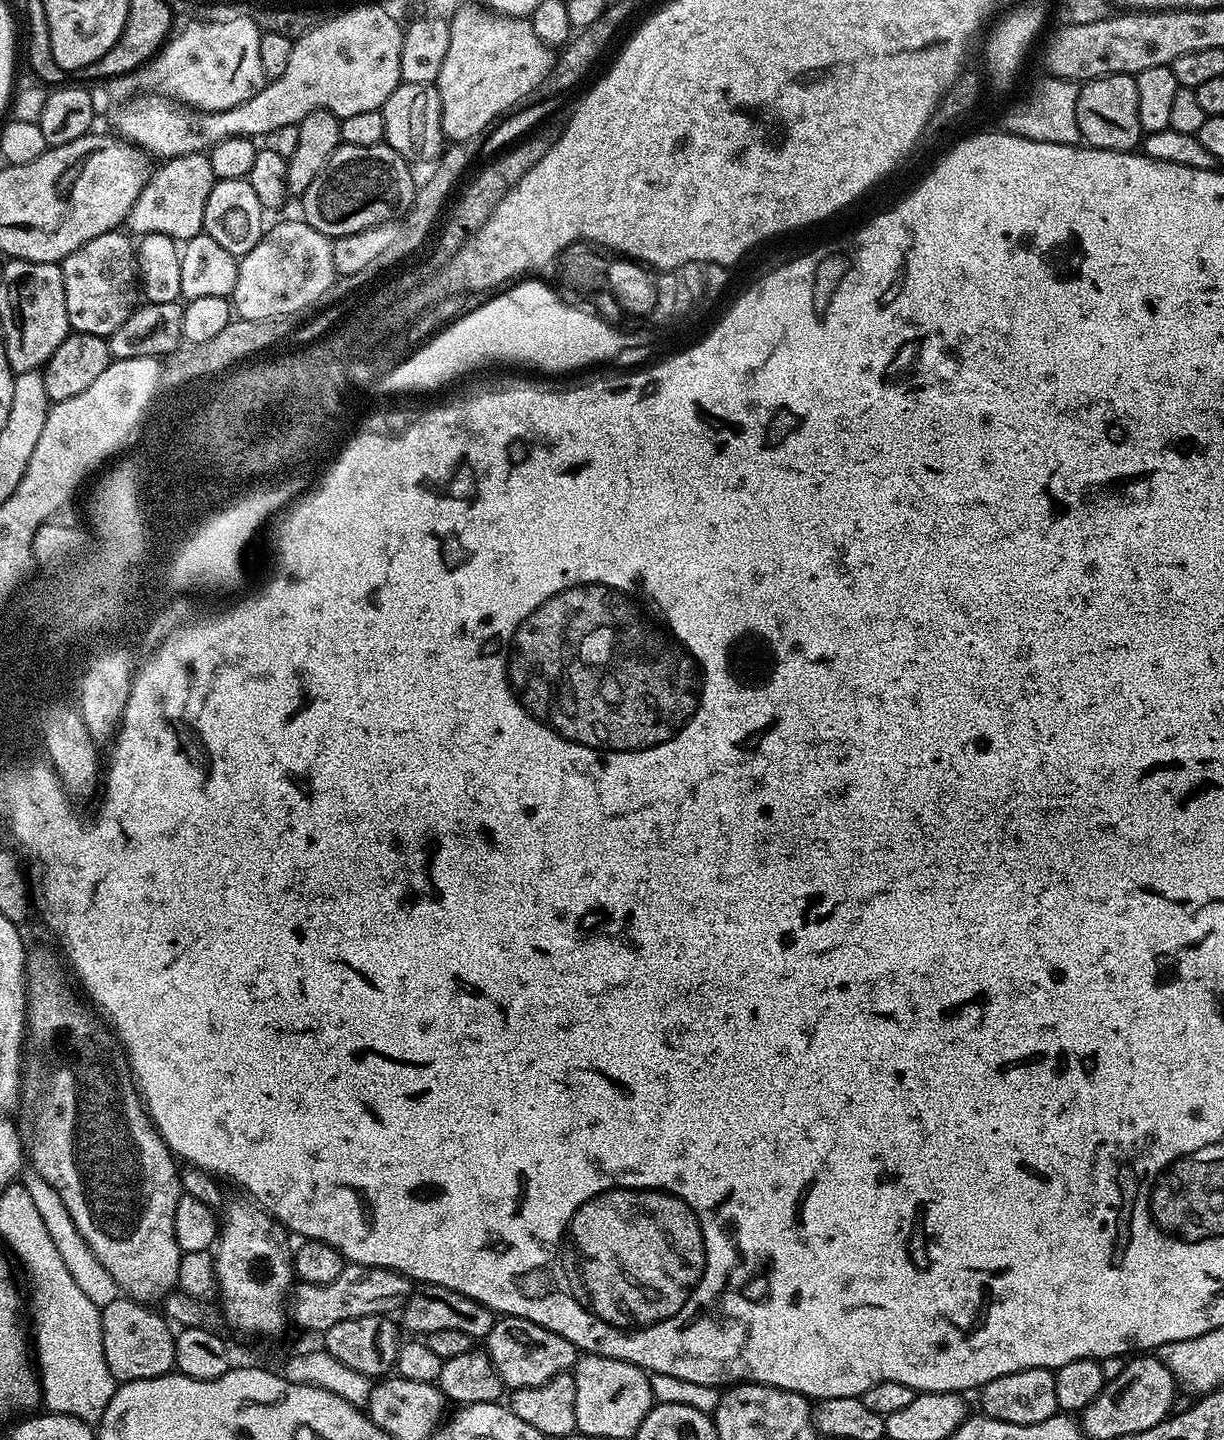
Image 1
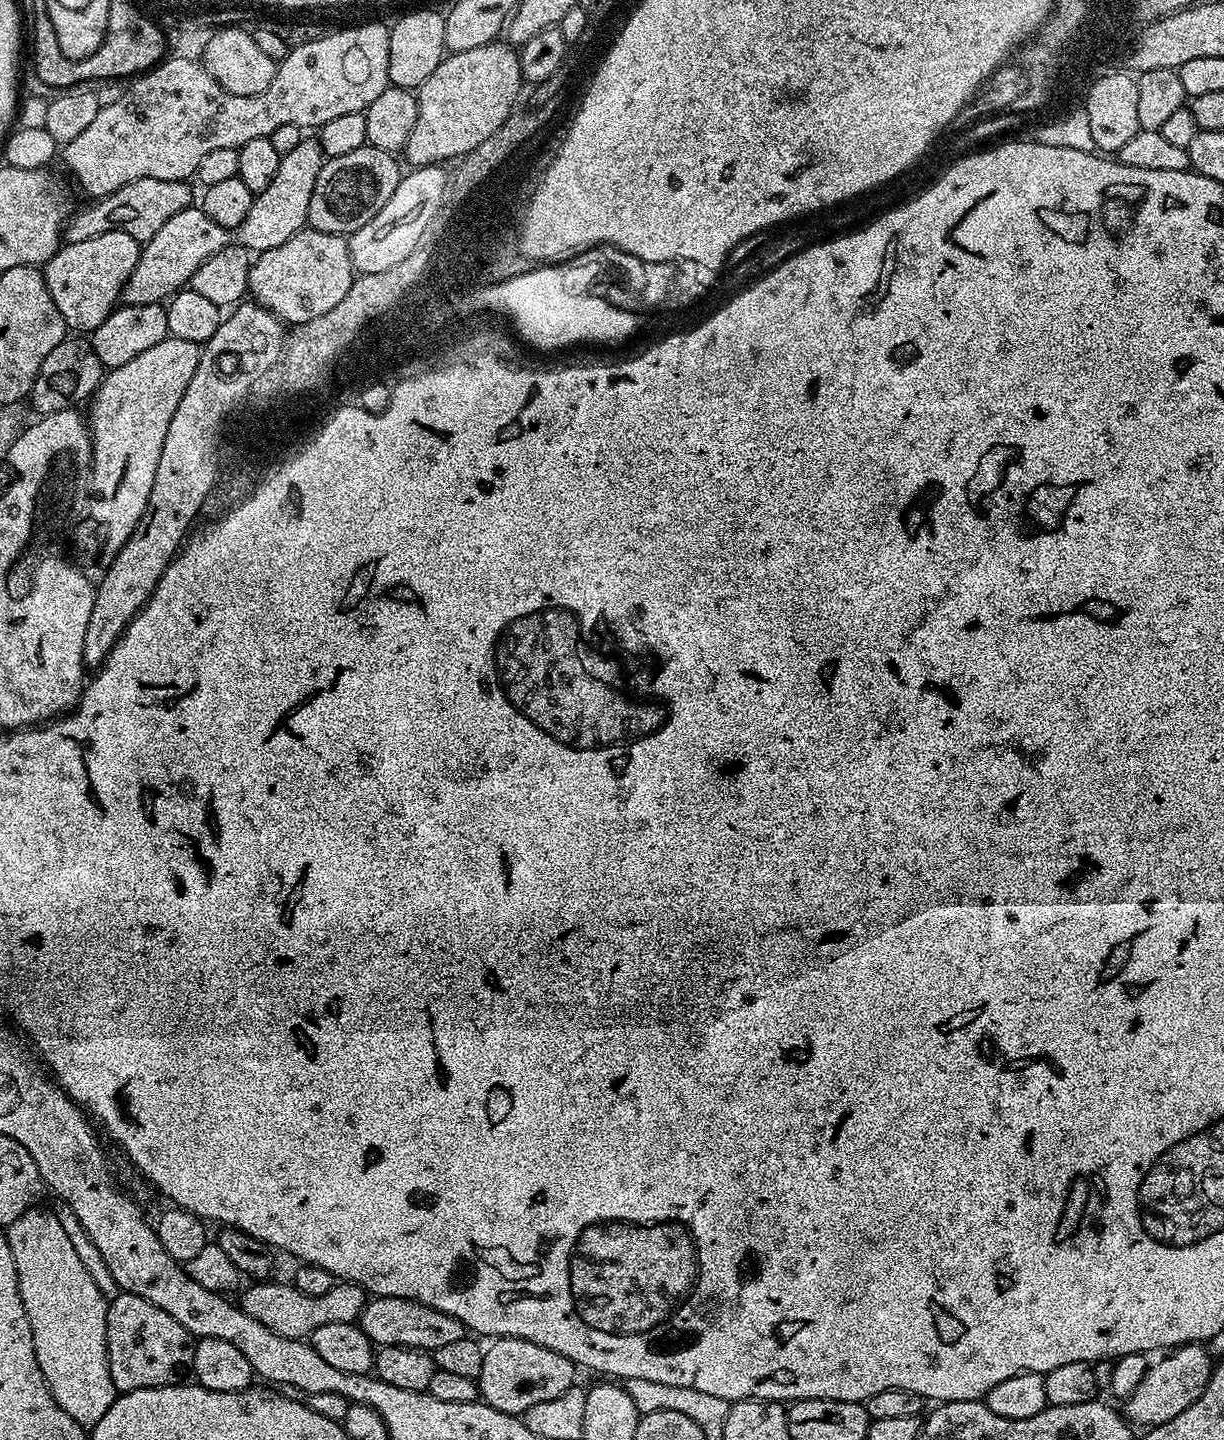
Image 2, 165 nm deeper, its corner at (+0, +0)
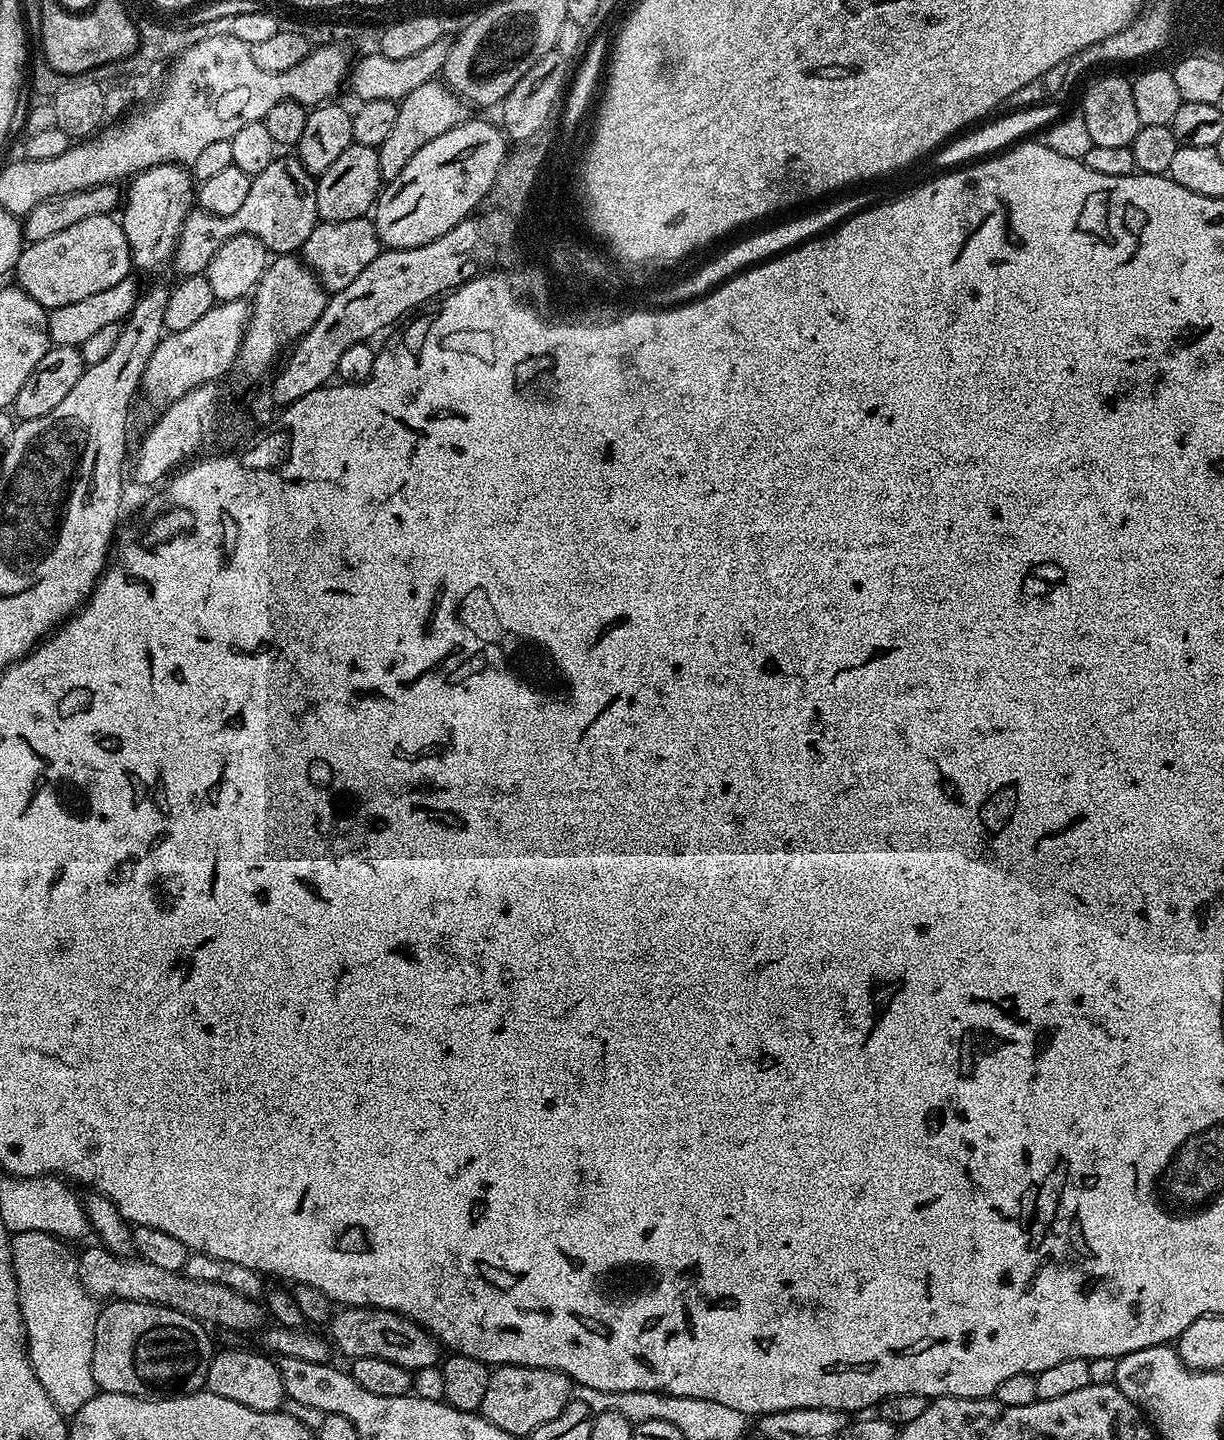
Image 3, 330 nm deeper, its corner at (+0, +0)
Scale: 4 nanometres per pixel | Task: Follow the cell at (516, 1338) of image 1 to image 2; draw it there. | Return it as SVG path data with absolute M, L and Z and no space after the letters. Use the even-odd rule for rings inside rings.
M501 1336L491 1341L492 1345L484 1348L482 1370L478 1377L478 1396L494 1410L502 1410L511 1416L520 1416L530 1406L546 1402L549 1398L558 1398L577 1383L577 1365L570 1358L538 1346L517 1336Z

